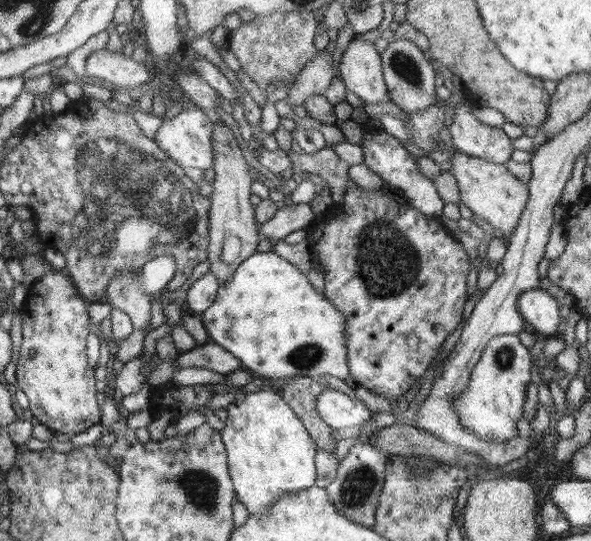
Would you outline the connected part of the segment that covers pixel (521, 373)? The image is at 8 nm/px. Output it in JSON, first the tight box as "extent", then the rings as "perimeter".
{"extent":[455,334,531,442],"perimeter":[[[500,334],[489,340],[463,393],[455,399],[456,414],[465,426],[485,442],[505,442],[519,437],[517,422],[523,418],[527,385],[531,382],[531,354],[516,334]]]}

